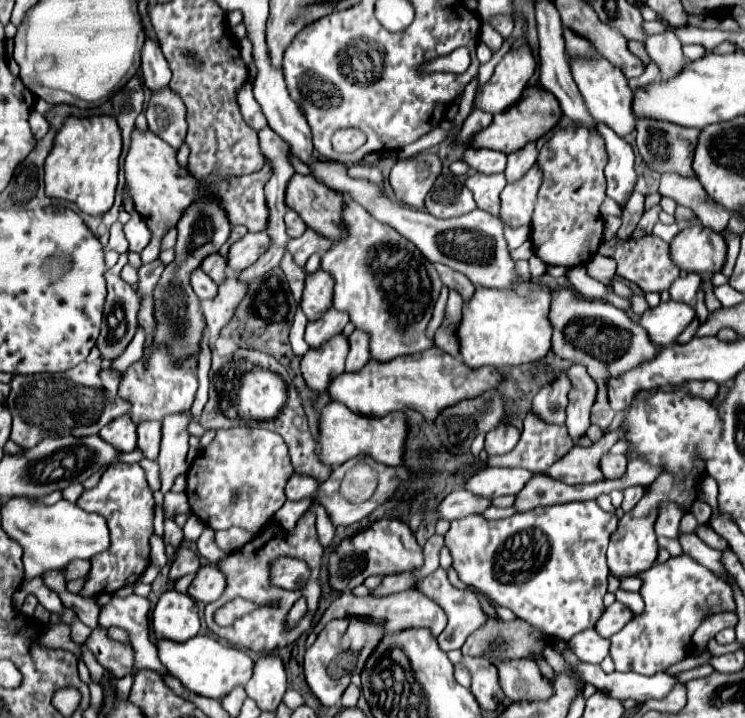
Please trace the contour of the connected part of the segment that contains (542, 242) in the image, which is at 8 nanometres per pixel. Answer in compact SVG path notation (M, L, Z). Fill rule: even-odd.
M569 125L561 127L553 133L553 137L543 145L537 157L537 165L541 169L541 187L537 193L535 213L533 213L533 253L539 255L549 265L563 265L563 267L575 267L581 263L587 263L599 249L603 241L603 219L599 213L599 207L605 199L605 165L607 165L607 153L603 139L597 131L589 131L581 125Z

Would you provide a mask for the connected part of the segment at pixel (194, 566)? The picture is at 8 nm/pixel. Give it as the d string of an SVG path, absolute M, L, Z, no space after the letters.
M179 547L179 551L175 553L175 559L173 559L173 563L171 563L169 579L171 579L171 581L177 581L177 579L181 579L183 575L197 573L197 569L200 567L201 563L199 563L199 557L197 557L191 549Z

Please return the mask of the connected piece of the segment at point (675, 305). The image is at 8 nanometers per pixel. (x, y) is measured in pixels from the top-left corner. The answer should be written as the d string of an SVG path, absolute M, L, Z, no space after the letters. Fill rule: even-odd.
M667 301L645 311L639 319L639 325L649 333L651 341L659 345L671 345L695 319L695 309L687 303Z

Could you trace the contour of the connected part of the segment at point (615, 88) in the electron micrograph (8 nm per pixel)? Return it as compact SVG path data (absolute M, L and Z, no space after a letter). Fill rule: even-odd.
M595 57L595 59L575 59L571 63L573 67L573 79L583 95L583 101L589 109L589 113L595 117L597 123L607 123L617 135L625 137L635 129L635 113L631 111L631 101L633 101L633 89L627 85L627 77L613 67L607 59Z

